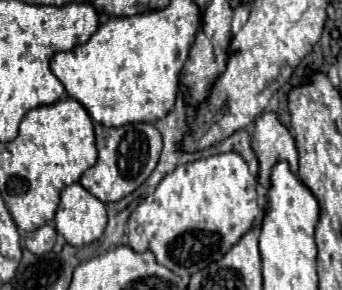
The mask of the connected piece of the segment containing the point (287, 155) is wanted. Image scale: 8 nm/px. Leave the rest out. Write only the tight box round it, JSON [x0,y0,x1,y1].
[253,112,299,188]

